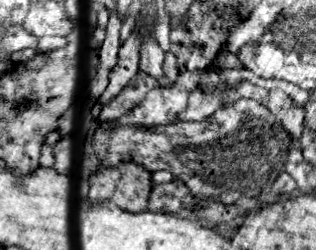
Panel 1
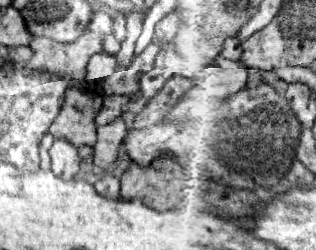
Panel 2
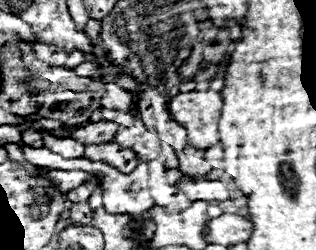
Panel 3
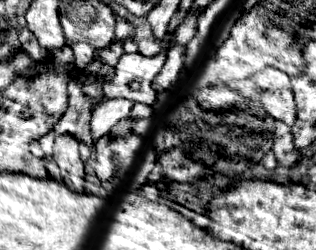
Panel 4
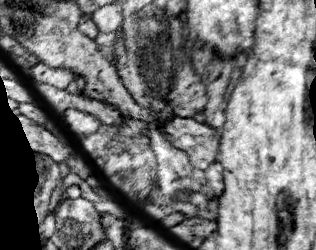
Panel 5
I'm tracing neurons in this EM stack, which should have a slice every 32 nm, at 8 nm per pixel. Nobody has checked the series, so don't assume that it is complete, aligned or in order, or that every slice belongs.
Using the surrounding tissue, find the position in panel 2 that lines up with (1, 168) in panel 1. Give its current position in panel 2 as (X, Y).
(6, 172)

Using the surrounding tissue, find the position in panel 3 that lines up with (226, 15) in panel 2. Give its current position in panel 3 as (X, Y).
(48, 87)

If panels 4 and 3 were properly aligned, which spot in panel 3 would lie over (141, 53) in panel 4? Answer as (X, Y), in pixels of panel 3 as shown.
(99, 191)

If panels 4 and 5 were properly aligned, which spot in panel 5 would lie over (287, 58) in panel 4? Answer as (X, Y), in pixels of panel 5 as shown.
(67, 11)

